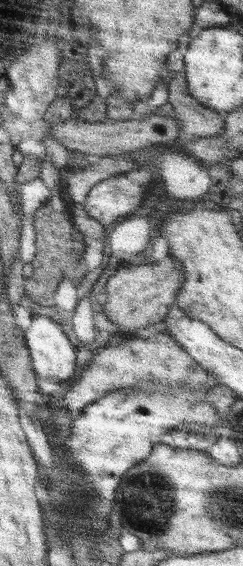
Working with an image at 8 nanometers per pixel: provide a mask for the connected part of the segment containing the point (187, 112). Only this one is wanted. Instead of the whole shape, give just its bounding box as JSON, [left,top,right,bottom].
[167,72,225,143]

